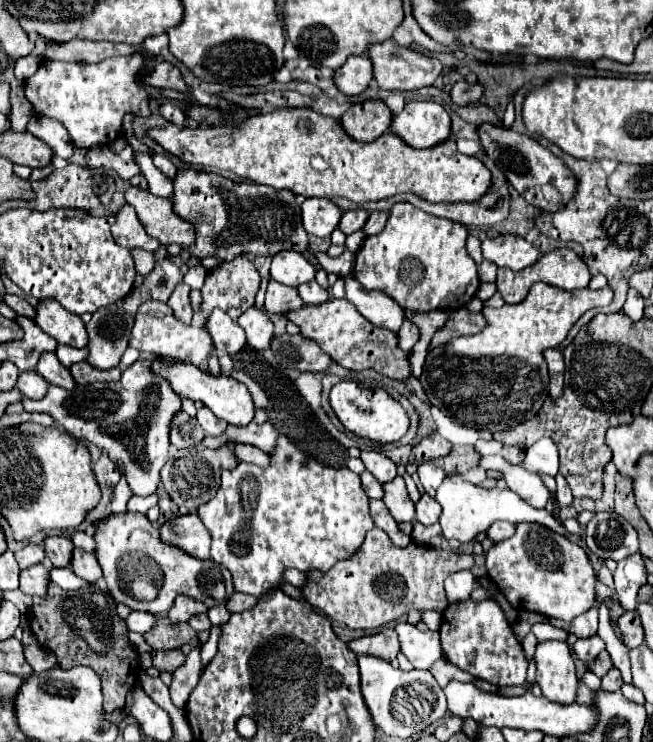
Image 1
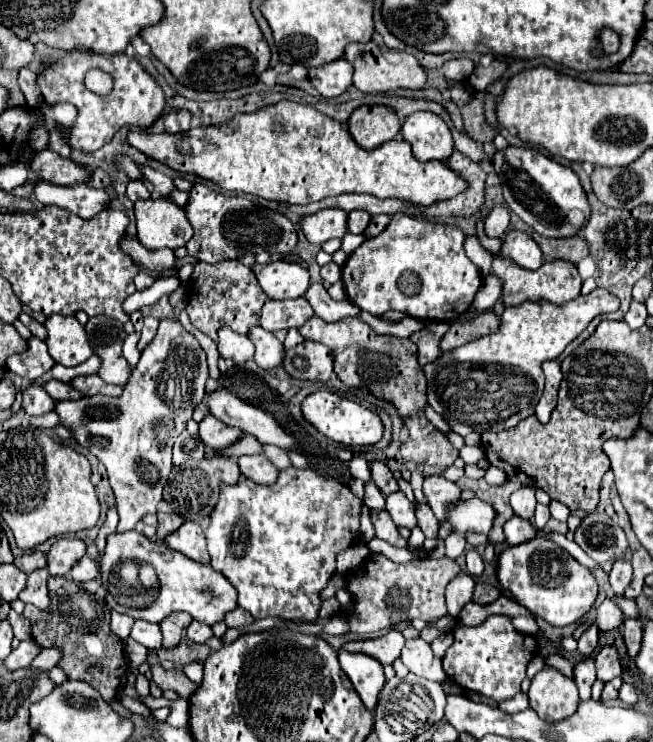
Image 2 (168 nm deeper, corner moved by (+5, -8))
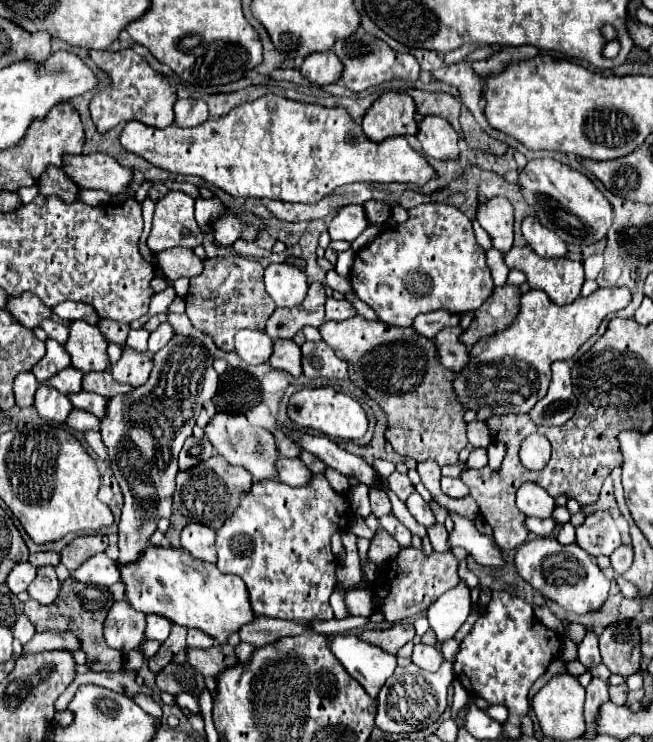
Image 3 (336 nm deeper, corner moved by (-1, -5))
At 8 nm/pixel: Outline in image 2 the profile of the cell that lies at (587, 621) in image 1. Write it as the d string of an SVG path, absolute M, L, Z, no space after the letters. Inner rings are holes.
M592 624L588 630L584 630L584 634L578 640L578 652L584 656L590 656L594 652L594 648L598 646L598 626Z

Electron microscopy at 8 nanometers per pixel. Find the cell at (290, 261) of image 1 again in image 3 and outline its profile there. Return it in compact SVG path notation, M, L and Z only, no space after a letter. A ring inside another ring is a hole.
M272 263L264 273L268 295L278 307L296 307L304 301L308 283L304 271L288 263Z

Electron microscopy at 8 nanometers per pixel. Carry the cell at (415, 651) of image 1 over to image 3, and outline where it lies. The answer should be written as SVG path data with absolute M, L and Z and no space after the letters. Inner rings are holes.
M418 643L418 645L414 645L412 661L414 661L420 669L434 673L434 671L438 671L440 665L442 665L442 655L440 655L434 647L428 647L428 645L424 645L424 643Z

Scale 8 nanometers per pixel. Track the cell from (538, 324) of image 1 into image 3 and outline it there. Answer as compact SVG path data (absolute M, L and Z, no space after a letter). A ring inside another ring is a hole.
M628 287L598 289L590 297L578 297L574 303L556 305L544 291L528 291L522 295L522 309L514 323L500 333L480 339L472 347L472 363L454 379L454 389L468 409L478 411L478 419L490 415L528 413L548 391L552 377L550 365L558 359L570 359L600 327L608 313L624 309L632 301Z

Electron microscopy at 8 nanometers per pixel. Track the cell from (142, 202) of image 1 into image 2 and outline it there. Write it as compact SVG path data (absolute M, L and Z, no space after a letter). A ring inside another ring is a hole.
M148 198L134 204L138 240L150 250L186 246L192 236L192 226L182 208L170 198Z

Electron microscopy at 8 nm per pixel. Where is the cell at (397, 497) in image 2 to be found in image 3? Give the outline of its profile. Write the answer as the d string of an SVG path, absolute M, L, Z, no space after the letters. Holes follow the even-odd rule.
M412 493L412 495L408 497L406 505L408 505L408 511L414 515L414 519L416 519L418 523L422 523L424 527L432 527L432 523L436 523L430 505L428 505L418 493Z

